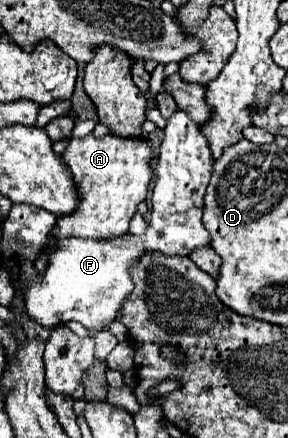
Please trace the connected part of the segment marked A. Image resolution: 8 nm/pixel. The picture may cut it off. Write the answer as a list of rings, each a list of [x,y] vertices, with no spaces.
[[[89,133],[79,141],[71,141],[71,145],[67,145],[65,153],[61,155],[61,161],[71,171],[71,177],[79,191],[79,203],[73,213],[61,215],[57,219],[57,225],[51,231],[51,239],[63,241],[81,237],[103,241],[125,235],[129,221],[137,211],[137,205],[147,197],[153,175],[151,159],[153,149],[147,139],[123,139],[115,135],[95,139]]]

